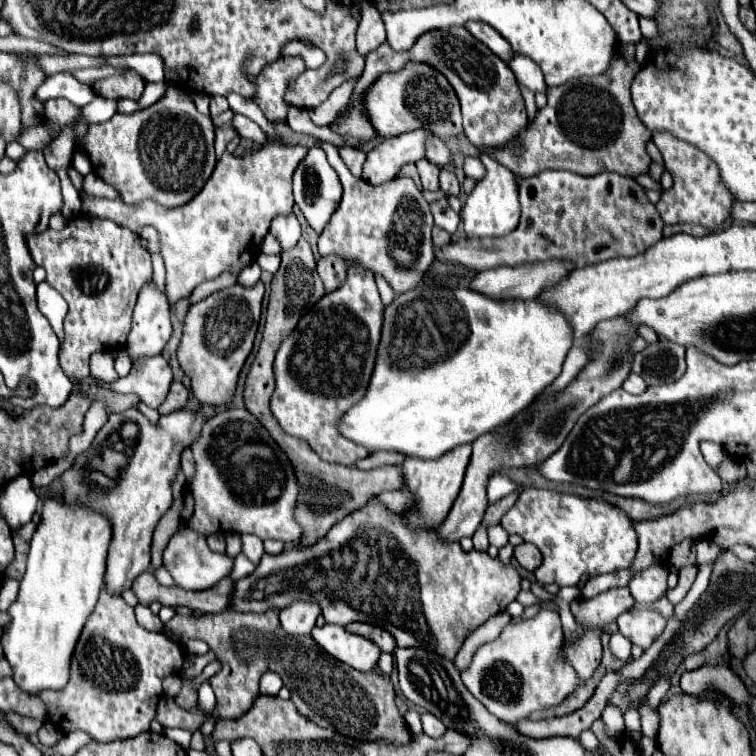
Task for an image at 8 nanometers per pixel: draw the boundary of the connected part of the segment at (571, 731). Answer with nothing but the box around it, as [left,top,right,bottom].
[509,672,619,740]

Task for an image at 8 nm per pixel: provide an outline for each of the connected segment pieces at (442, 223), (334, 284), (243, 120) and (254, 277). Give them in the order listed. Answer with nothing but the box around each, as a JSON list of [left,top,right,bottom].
[[431,200,459,234],[317,256,347,292],[233,112,267,146],[237,262,261,286]]

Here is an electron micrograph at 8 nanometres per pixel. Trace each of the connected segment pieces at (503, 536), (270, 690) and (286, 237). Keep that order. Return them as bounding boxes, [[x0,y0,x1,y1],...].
[[487,526,507,548],[259,672,283,696],[269,214,301,250]]

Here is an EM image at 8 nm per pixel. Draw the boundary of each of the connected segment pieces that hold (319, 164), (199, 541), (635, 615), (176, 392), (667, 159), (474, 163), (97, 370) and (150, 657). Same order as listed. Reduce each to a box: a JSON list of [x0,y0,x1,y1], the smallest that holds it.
[[293,146,343,232],[163,528,233,590],[617,608,667,648],[157,382,189,414],[651,132,735,230],[465,158,485,180],[91,352,119,382],[39,590,185,742]]

